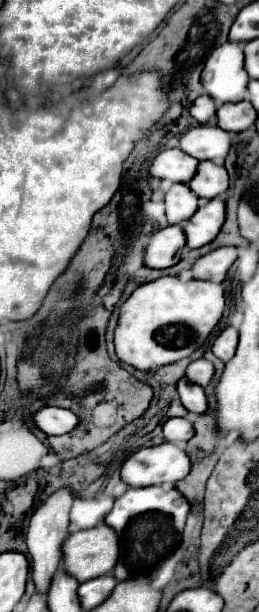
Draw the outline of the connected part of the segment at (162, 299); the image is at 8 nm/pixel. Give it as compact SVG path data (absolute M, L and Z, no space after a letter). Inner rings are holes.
M229 246L199 258L191 270L193 280L185 282L177 276L161 276L139 286L119 310L115 328L115 352L119 360L149 372L187 358L201 348L225 312L225 286L221 282L237 260L237 252L237 248Z

